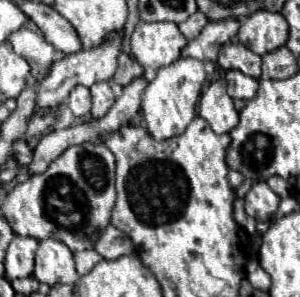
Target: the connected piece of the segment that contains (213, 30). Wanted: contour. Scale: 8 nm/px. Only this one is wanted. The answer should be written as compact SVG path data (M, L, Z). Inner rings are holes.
M235 19L207 23L203 27L203 31L183 47L181 57L195 57L201 61L215 63L221 45L233 41L237 35L237 29L239 29L239 21L235 21Z

